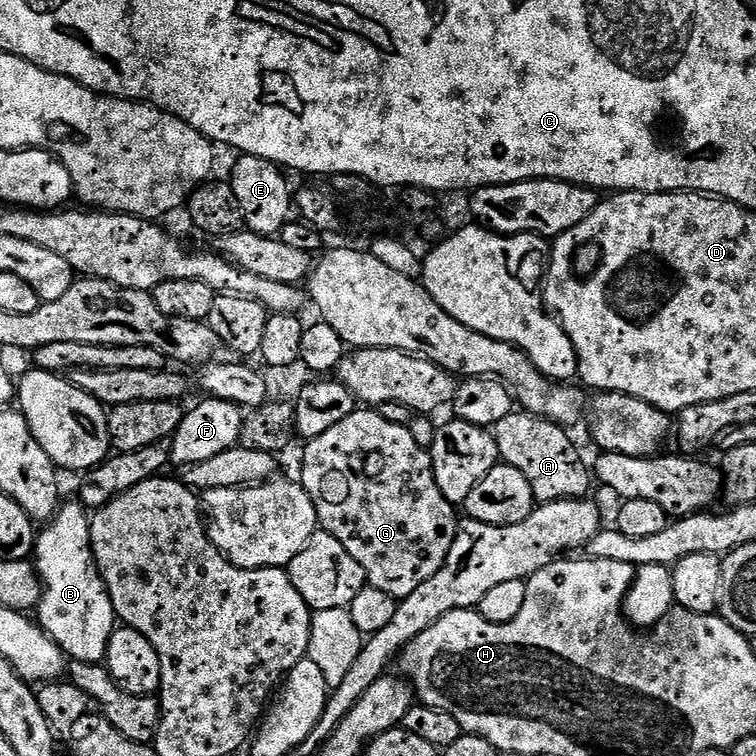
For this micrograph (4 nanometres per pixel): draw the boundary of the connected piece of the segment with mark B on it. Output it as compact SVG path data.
M79 503L67 504L43 525L44 532L42 528L36 538L34 565L43 584L38 623L65 657L77 664L103 665L108 655L108 643L118 627L118 617L92 555L89 513Z

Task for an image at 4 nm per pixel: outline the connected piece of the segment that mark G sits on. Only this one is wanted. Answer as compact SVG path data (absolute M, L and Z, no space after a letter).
M357 410L352 412L346 418L342 418L342 422L338 422L338 426L330 426L330 430L326 430L326 434L322 434L317 440L307 441L308 453L304 456L305 478L303 477L303 479L305 481L313 480L316 484L325 484L328 487L328 500L322 500L322 498L316 500L316 515L319 527L330 533L334 538L338 538L338 542L342 542L342 546L346 546L346 550L352 555L354 562L358 562L358 566L362 566L367 583L371 587L386 590L386 594L395 596L397 601L403 602L414 593L414 590L418 589L418 586L437 574L439 568L446 562L447 555L450 554L450 548L455 542L456 525L458 523L456 512L458 512L458 508L457 505L451 504L445 498L442 490L438 490L438 482L434 478L429 449L418 446L418 442L414 442L411 427L404 425L403 428L402 425L395 424L394 421L387 420L386 417L379 416L376 412L379 411Z

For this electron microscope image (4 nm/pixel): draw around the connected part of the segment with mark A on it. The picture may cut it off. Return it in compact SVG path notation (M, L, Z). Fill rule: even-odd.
M514 410L502 422L494 425L496 445L503 463L522 470L526 482L530 482L533 501L541 505L554 503L555 500L583 500L589 495L588 487L594 484L590 468L584 465L574 441L568 437L569 429L533 416L523 410Z

